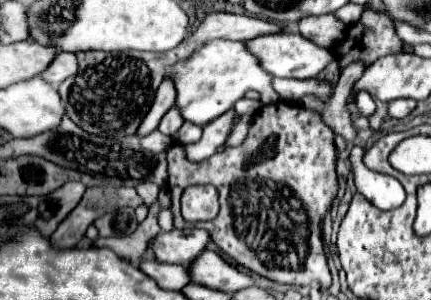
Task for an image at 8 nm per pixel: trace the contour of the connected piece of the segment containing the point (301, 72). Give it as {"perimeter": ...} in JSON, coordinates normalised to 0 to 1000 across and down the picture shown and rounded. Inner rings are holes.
{"perimeter":[[[652,103],[652,110],[633,110],[633,117],[606,117],[596,130],[582,130],[568,143],[573,170],[582,170],[582,183],[596,190],[601,217],[633,257],[675,257],[675,263],[722,263],[731,250],[740,250],[773,197],[773,170],[759,157],[740,157],[726,137],[698,123],[684,103]]]}

